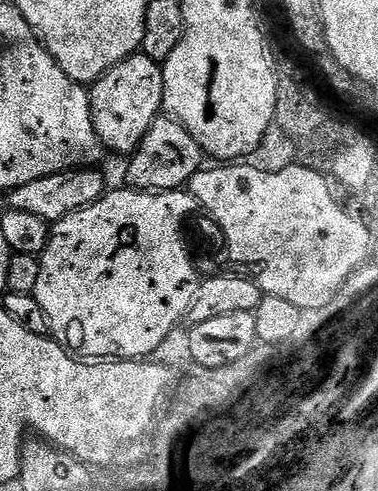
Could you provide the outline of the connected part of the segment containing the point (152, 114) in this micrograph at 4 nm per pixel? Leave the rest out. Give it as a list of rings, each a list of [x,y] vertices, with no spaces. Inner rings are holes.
[[[136,53],[90,84],[93,129],[100,144],[122,157],[130,156],[163,111],[163,69],[149,56]]]

